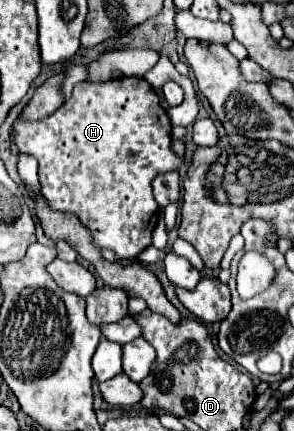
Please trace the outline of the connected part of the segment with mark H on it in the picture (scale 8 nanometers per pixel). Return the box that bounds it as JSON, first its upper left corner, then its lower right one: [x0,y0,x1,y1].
[16,78,184,260]

